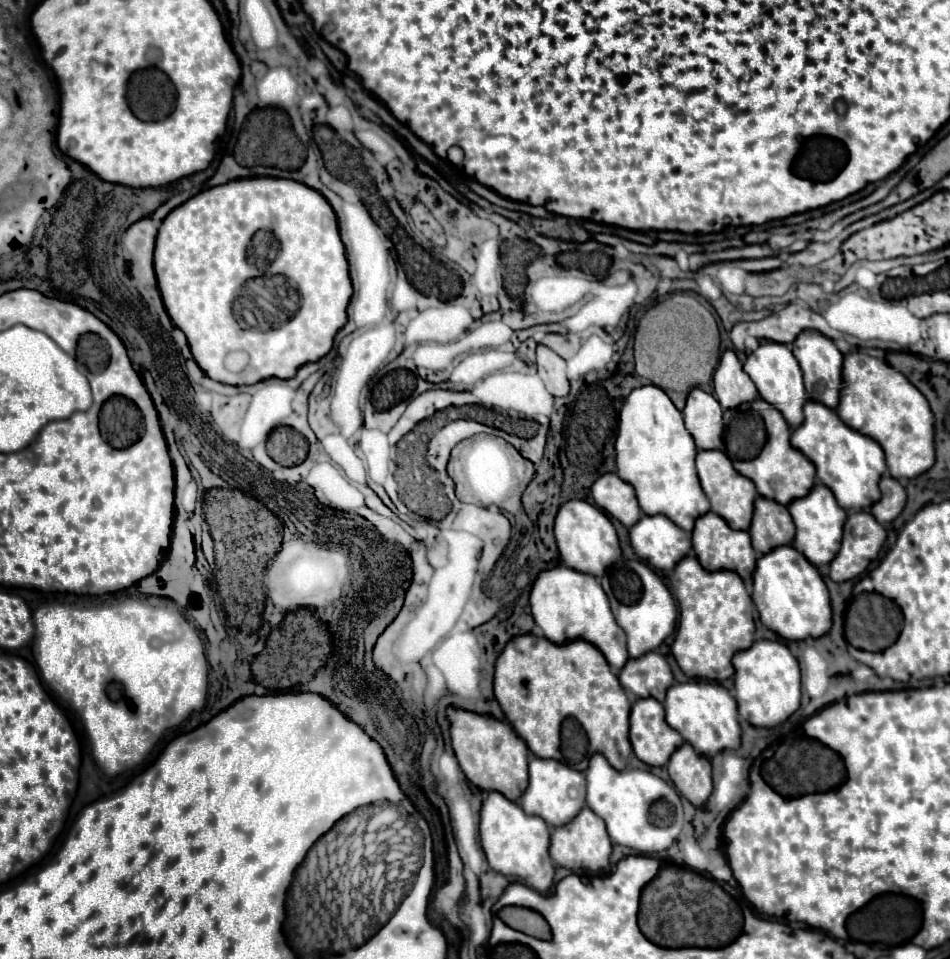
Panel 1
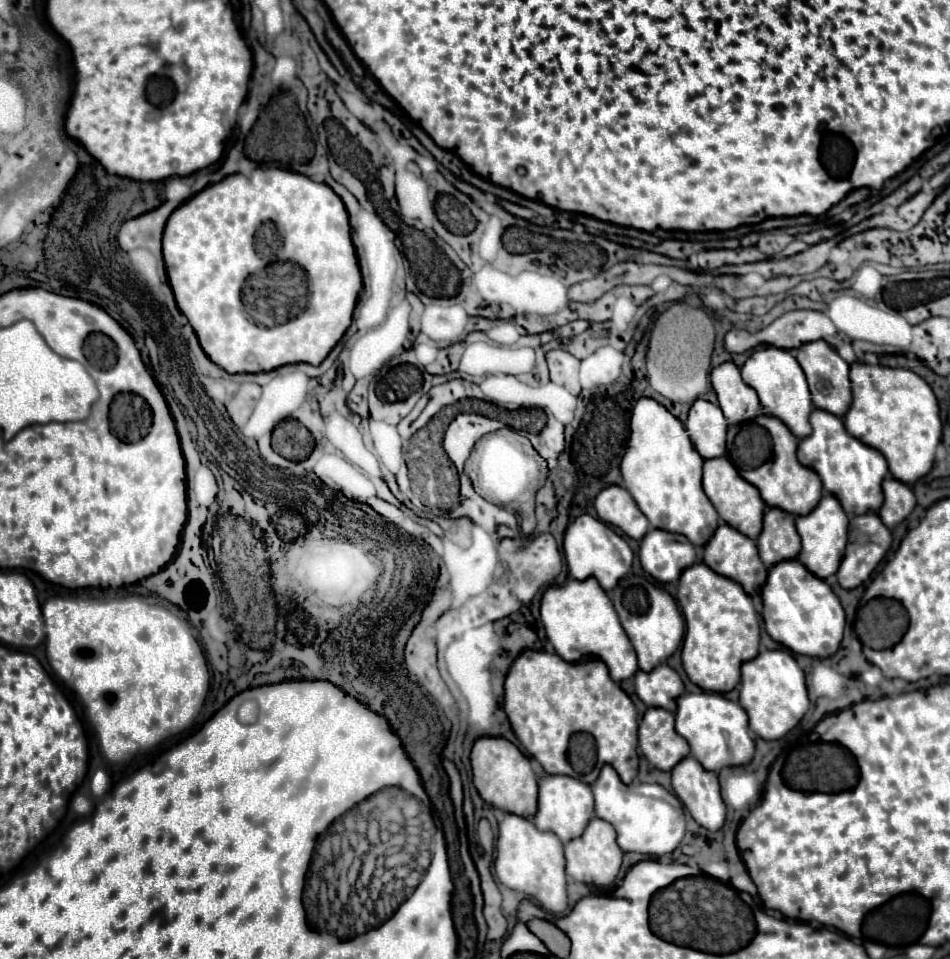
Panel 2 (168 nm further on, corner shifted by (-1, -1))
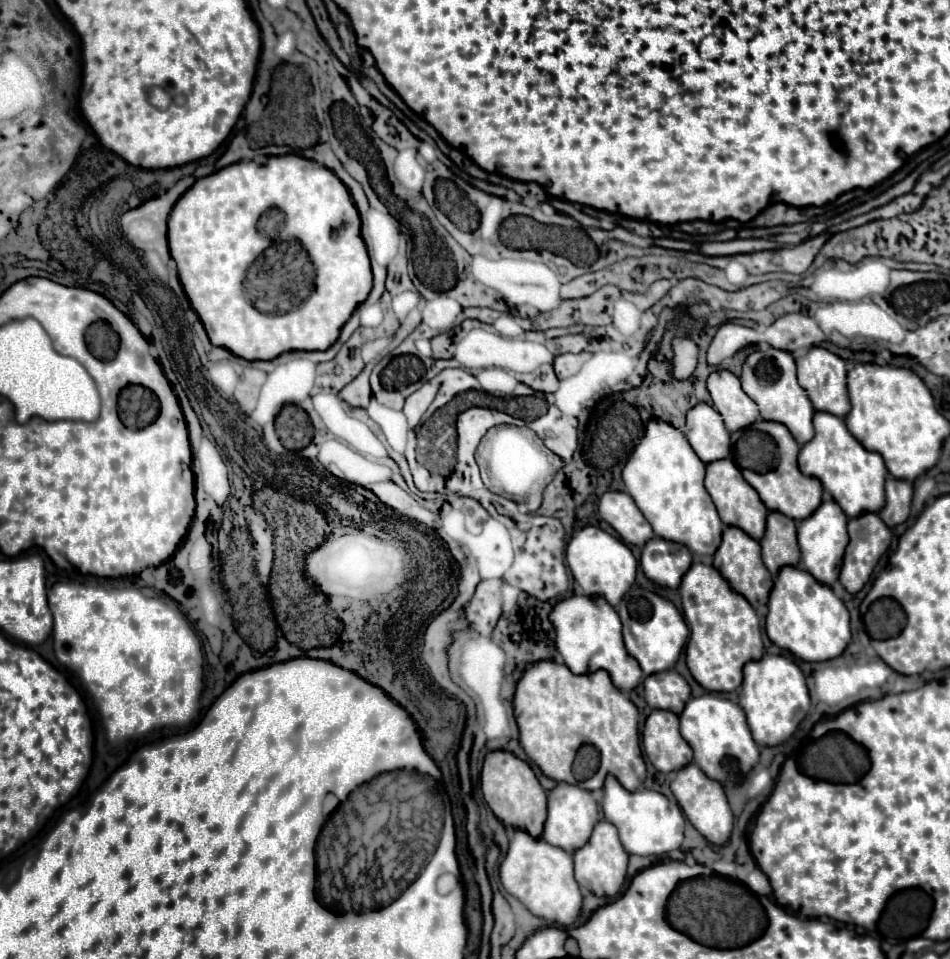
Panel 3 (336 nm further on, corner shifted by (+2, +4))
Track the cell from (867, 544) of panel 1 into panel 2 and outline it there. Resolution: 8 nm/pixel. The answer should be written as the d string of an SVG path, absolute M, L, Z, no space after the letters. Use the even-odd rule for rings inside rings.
M866 513L850 519L848 535L850 543L836 577L844 589L856 589L872 575L886 555L892 545L892 533L876 513Z

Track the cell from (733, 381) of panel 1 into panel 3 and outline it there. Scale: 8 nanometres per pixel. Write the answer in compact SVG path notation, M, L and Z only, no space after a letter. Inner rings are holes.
M715 370L707 380L715 408L725 420L729 432L747 428L759 416L757 404L743 392L739 378L729 370Z

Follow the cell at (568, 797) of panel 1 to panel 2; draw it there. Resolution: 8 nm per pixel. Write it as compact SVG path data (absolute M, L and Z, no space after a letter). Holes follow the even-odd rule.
M544 775L538 781L540 795L538 795L538 813L530 817L530 821L540 831L550 831L558 835L558 839L566 845L568 841L580 837L588 825L588 821L594 817L594 795L588 785L574 777L566 775Z

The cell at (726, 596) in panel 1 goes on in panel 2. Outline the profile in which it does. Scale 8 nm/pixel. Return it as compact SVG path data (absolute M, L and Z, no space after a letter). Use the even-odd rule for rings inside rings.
M696 563L682 573L678 605L686 619L682 663L690 681L704 691L732 691L740 683L740 665L758 655L760 625L752 599L732 579L710 571L704 563Z

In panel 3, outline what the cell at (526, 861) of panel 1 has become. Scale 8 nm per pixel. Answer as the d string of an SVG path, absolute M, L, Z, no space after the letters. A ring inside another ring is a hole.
M521 828L511 834L507 854L499 866L499 876L509 894L519 898L531 914L541 916L551 924L571 926L581 912L581 892L573 878L571 854L543 842L543 838L531 836Z

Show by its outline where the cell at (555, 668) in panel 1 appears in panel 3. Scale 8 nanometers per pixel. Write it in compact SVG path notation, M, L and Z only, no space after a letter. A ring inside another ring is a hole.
M553 660L533 662L525 668L515 686L513 712L519 726L519 742L545 776L569 784L585 780L579 785L592 791L600 789L605 776L611 772L623 788L631 792L641 788L645 780L645 762L639 746L639 712L635 704L613 686L605 670L577 676L565 664ZM591 744L599 750L600 766L599 754ZM597 766L599 769L595 773Z

